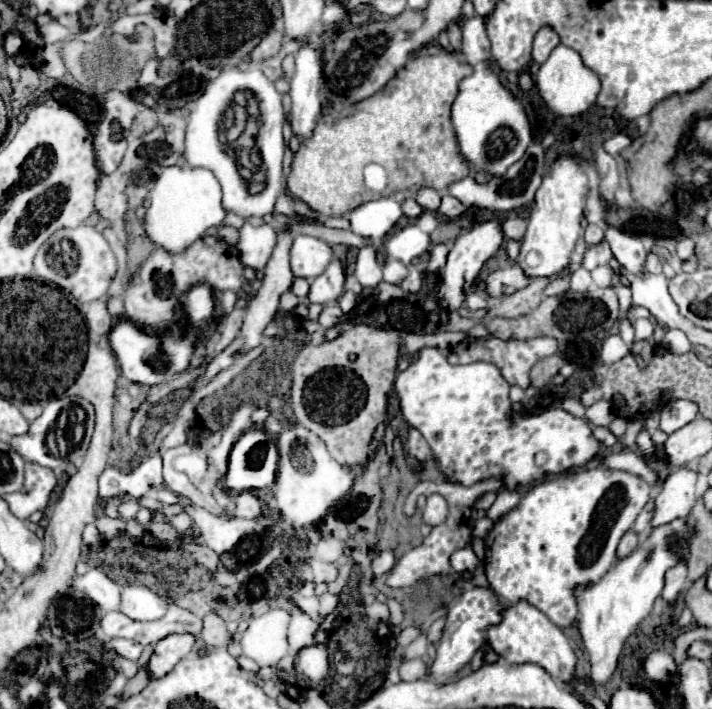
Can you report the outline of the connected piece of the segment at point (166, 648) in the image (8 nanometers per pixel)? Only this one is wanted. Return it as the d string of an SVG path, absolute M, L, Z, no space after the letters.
M168 635L160 639L148 663L150 679L160 679L168 675L176 667L176 663L192 651L192 647L194 647L192 635Z

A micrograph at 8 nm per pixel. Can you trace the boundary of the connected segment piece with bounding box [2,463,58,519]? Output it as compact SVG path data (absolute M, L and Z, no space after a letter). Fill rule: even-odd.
M26 463L24 487L16 493L2 495L2 499L8 503L10 511L18 519L26 519L32 513L46 509L56 483L58 483L56 473L50 467L38 463Z

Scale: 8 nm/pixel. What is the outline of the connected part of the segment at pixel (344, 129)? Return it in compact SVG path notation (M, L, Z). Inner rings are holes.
M440 51L438 55L410 57L408 63L376 95L350 105L346 115L322 117L318 121L312 137L304 139L300 149L294 153L292 169L286 177L286 193L306 203L318 215L342 217L374 199L374 191L364 183L364 167L370 163L378 163L388 171L386 195L396 191L416 193L420 187L444 191L450 183L464 179L472 167L460 153L450 109L458 95L458 83L468 75L472 75L472 65L458 53Z

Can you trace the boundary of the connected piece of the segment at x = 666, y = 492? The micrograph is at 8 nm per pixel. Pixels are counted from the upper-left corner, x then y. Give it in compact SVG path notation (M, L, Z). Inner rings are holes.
M680 467L664 481L660 489L656 497L656 511L652 523L662 525L678 517L688 517L694 501L696 501L696 473Z

